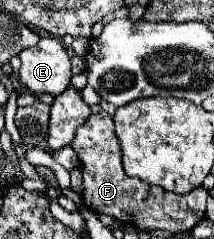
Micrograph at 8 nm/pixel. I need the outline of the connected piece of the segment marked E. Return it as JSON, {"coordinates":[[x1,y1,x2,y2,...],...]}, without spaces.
{"coordinates":[[44,36,36,48,20,54,19,81,32,94,58,96,70,86,70,58,58,38]]}

